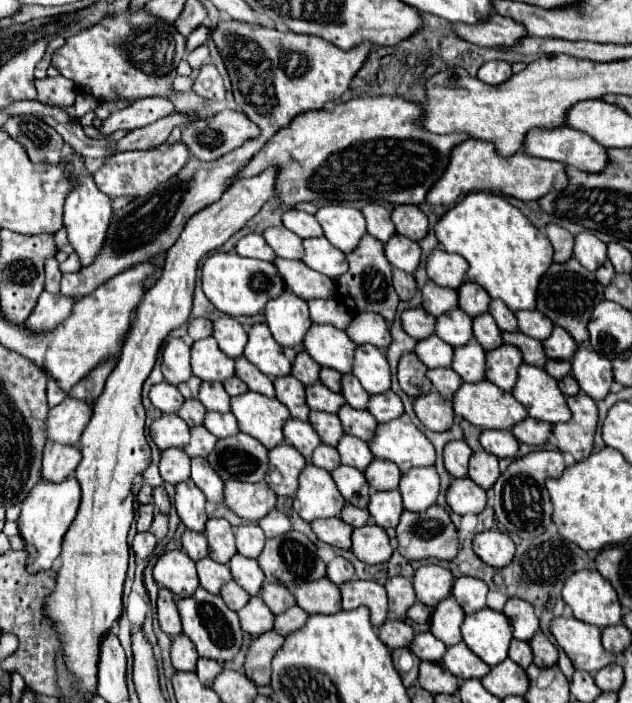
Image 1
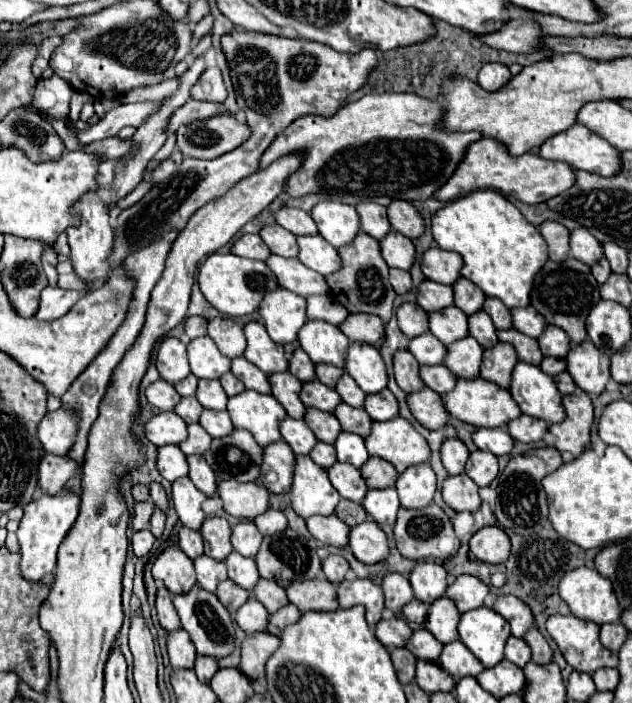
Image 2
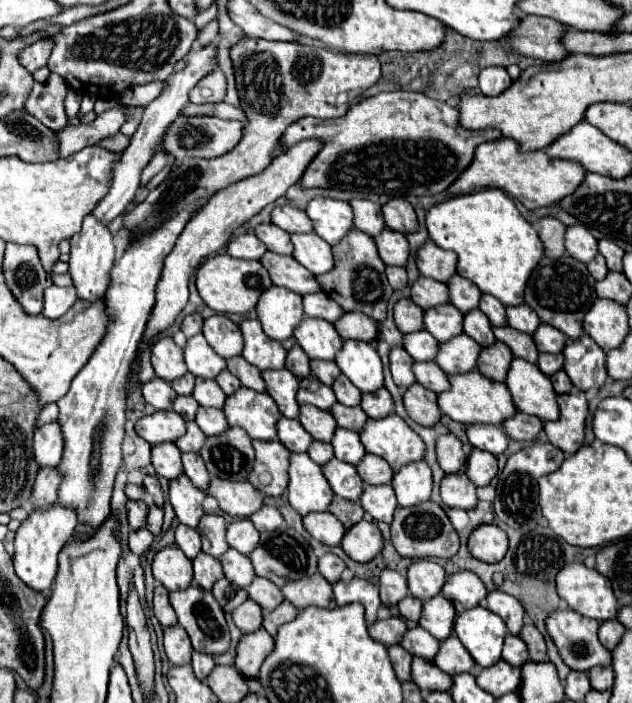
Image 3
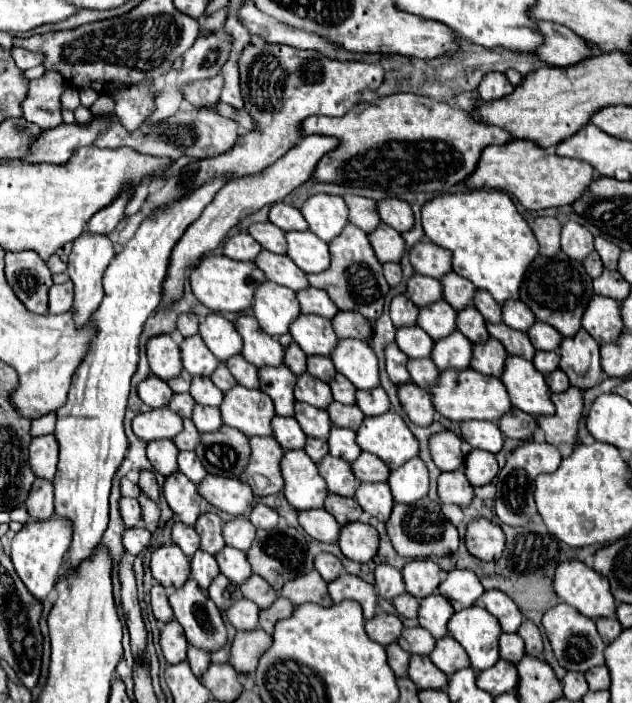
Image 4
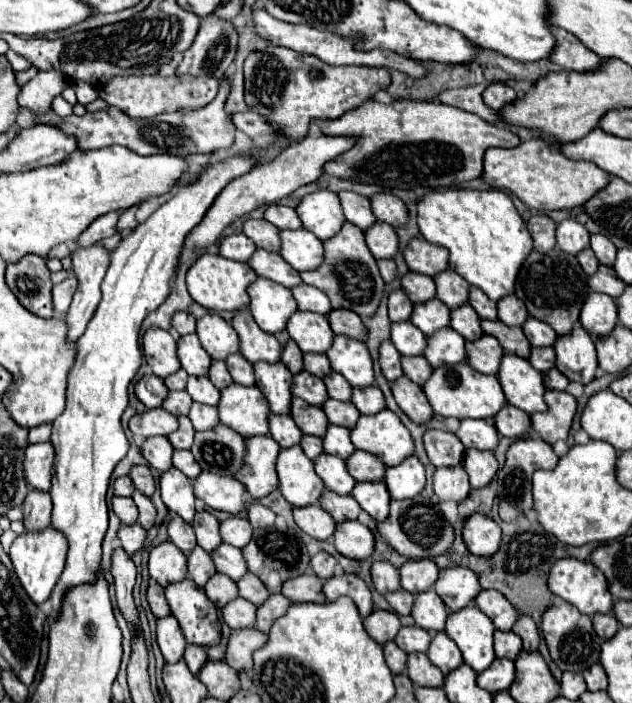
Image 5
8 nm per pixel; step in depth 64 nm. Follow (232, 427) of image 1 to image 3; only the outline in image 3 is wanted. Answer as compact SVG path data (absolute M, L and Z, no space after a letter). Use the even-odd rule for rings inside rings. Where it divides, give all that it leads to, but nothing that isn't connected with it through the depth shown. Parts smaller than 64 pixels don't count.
M200 408L196 414L196 422L206 436L218 436L228 430L224 412L216 410L216 408Z

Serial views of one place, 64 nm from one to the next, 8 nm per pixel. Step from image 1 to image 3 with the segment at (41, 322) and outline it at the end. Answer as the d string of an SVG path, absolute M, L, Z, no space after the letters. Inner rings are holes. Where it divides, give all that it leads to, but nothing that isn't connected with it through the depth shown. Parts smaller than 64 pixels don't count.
M50 286L44 290L44 310L42 316L46 318L58 318L64 316L66 310L78 300L74 286L70 288L60 288L60 286Z

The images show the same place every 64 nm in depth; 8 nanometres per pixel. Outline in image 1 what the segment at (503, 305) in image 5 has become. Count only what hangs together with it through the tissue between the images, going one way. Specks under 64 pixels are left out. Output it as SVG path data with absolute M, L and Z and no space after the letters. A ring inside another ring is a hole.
M522 310L522 312L516 312L516 318L518 318L520 332L524 332L526 336L536 338L540 342L544 342L550 336L550 330L554 328L554 324L550 322L550 318L546 318L538 310Z

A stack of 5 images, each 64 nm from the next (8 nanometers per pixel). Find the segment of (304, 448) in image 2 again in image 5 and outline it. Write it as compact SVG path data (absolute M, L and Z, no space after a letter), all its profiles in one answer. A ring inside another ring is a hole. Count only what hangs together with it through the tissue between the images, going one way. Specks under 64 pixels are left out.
M270 416L270 436L280 444L280 448L290 448L300 444L302 432L298 430L296 422L290 416Z

